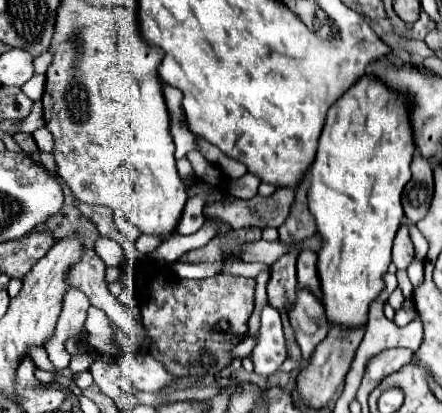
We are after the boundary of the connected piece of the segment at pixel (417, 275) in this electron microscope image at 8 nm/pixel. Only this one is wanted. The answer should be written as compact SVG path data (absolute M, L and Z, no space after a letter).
M414 259L407 269L408 277L413 287L418 287L424 280L424 265L422 261Z

